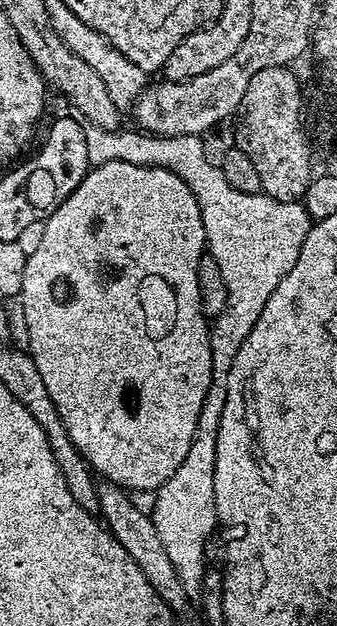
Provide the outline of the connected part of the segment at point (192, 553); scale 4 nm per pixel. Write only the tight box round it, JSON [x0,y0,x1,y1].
[84,132,312,582]

